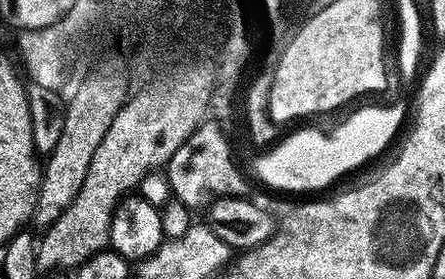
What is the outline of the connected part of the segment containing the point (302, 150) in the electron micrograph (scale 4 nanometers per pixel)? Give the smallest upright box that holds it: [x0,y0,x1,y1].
[253,100,406,190]

